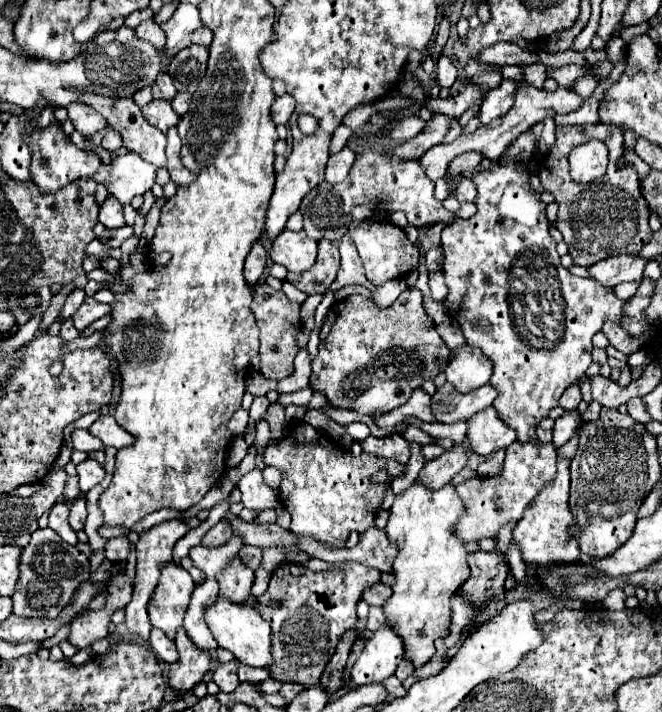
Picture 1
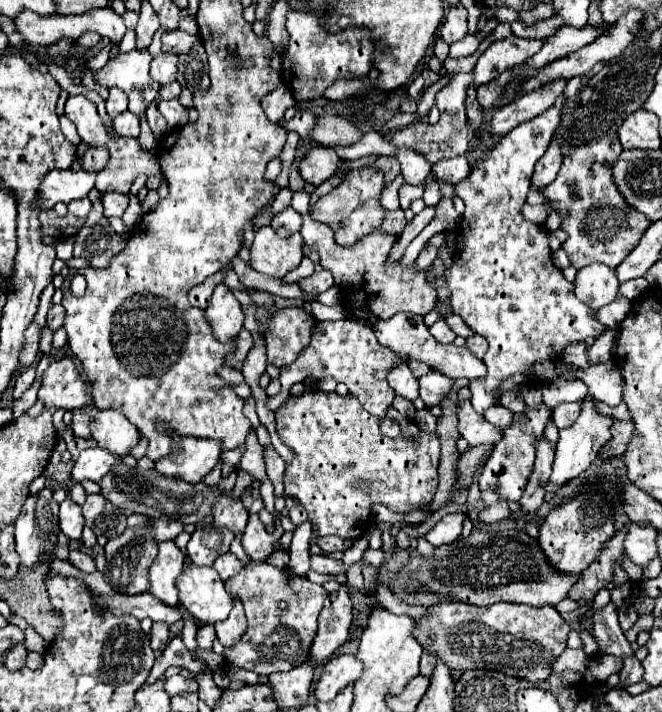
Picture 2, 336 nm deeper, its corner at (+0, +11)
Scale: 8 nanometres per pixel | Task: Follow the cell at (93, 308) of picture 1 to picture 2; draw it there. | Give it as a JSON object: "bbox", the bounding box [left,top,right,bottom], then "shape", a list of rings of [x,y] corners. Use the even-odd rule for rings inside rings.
{"bbox":[47,305,63,331],"shape":[[[53,305],[51,309],[49,309],[49,313],[47,313],[47,327],[51,329],[51,331],[57,331],[61,325],[63,325],[63,305]]]}

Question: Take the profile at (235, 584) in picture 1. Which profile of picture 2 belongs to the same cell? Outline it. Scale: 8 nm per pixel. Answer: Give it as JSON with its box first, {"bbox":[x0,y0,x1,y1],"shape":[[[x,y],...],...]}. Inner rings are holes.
{"bbox":[213,493,247,535],"shape":[[[231,493],[217,495],[213,503],[213,523],[217,527],[229,527],[235,535],[241,533],[247,525],[247,511],[241,505],[241,499],[233,499]]]}

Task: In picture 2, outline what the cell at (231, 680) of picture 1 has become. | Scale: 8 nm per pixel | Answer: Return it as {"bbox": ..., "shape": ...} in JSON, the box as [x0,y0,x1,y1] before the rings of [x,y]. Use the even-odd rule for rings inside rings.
{"bbox":[215,597,247,647],"shape":[[[235,597],[233,599],[233,609],[229,613],[229,617],[221,623],[215,625],[215,631],[217,631],[217,639],[221,641],[223,647],[229,647],[229,645],[235,645],[239,641],[239,637],[245,633],[247,629],[247,621],[245,621],[245,613],[243,613],[243,605],[241,601]]]}

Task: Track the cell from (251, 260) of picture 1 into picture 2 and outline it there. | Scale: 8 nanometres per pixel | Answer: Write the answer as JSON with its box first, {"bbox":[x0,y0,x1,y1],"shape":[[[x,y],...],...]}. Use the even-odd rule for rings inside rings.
{"bbox":[205,283,245,343],"shape":[[[219,283],[215,287],[205,315],[207,315],[207,323],[213,329],[213,337],[219,343],[233,343],[233,339],[239,337],[245,315],[239,301],[233,297],[227,285]]]}

